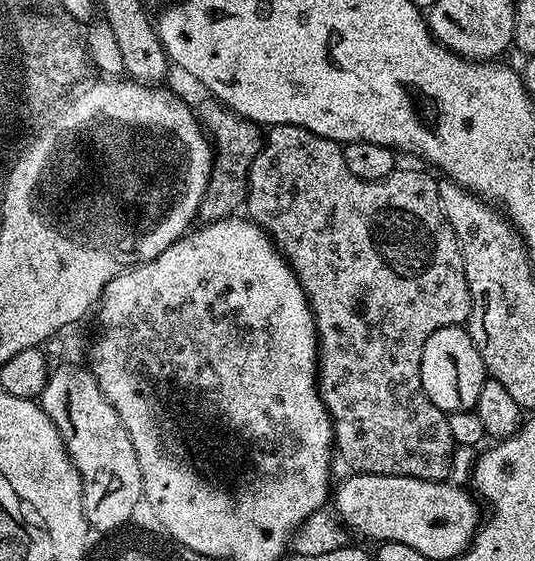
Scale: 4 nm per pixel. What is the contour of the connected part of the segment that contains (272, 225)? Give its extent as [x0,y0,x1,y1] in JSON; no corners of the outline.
[245,125,471,481]

